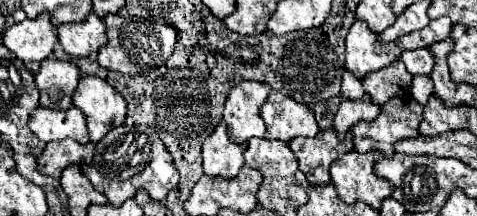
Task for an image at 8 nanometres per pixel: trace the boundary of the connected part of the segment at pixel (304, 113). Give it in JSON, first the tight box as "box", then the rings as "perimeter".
{"box":[260,91,320,141],"perimeter":[[[270,91],[260,107],[260,115],[266,123],[266,139],[290,141],[292,137],[314,137],[320,129],[314,119],[314,111],[304,105],[280,95],[280,91]]]}

